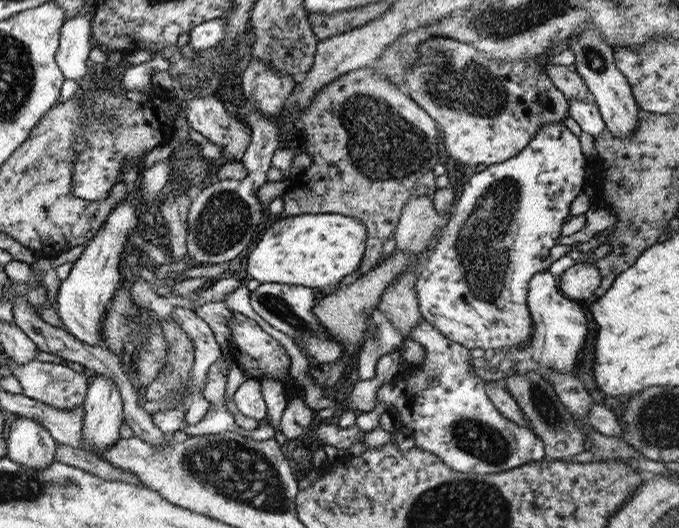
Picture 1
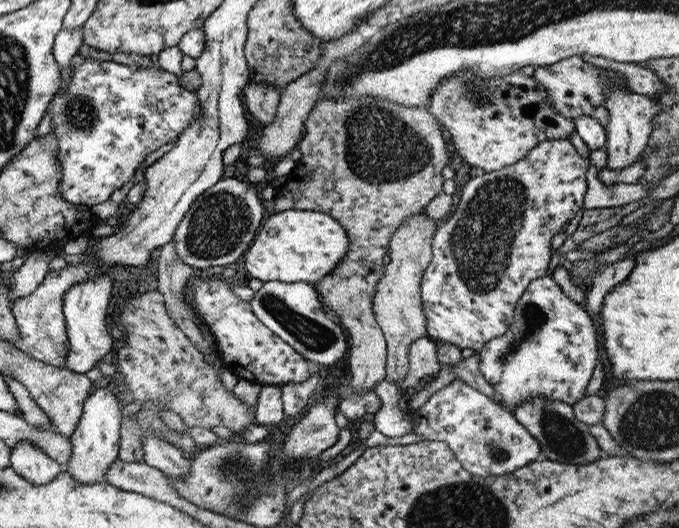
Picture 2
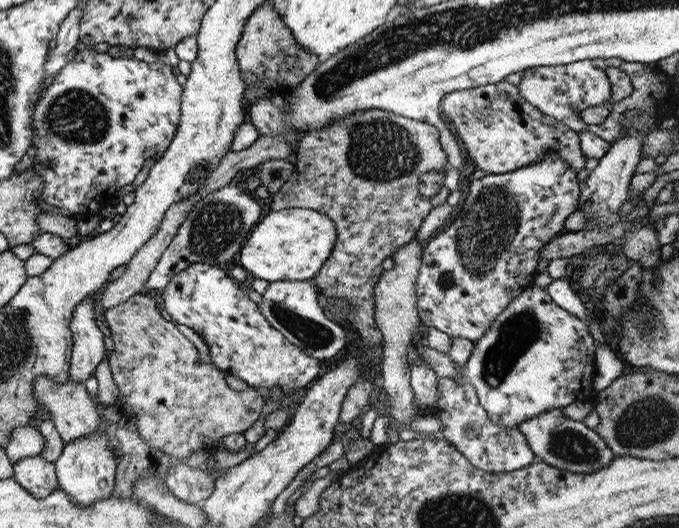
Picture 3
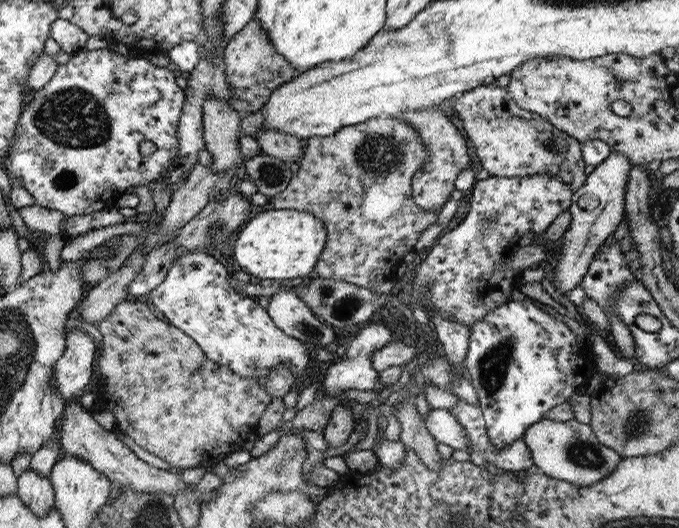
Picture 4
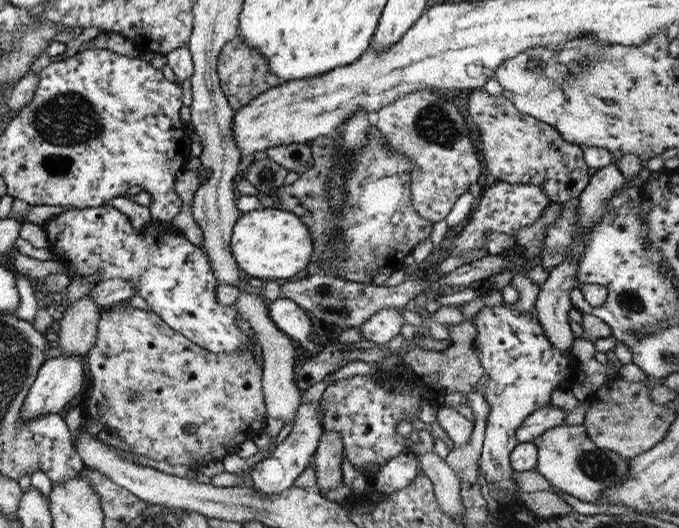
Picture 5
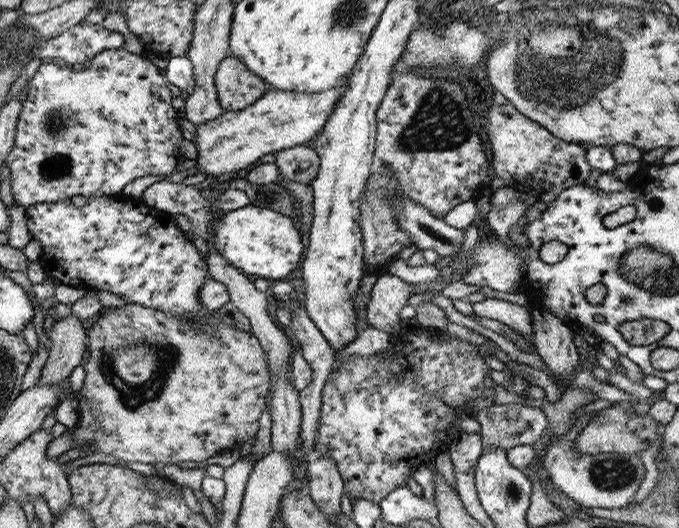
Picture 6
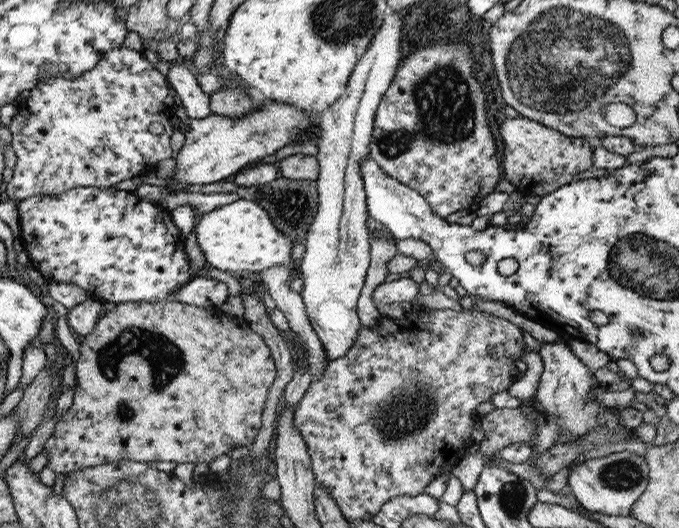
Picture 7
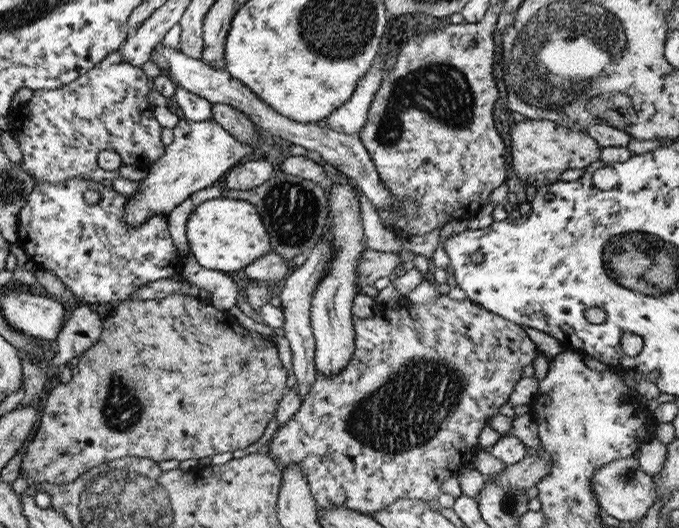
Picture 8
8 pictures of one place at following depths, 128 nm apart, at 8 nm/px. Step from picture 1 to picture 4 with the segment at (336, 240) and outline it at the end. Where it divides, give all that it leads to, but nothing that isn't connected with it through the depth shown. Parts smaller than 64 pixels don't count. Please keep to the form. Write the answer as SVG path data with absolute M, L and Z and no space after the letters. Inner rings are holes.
M273 209L259 212L244 222L231 243L229 253L240 270L260 280L269 278L280 282L289 278L307 279L325 245L325 239L327 232L314 217L302 211Z

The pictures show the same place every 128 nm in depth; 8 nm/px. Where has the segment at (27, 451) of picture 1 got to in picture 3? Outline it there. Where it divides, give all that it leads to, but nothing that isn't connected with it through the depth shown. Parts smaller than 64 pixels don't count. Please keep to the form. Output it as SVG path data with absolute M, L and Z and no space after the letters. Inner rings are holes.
M39 454L12 463L12 471L15 482L37 500L58 488L53 462L46 461Z

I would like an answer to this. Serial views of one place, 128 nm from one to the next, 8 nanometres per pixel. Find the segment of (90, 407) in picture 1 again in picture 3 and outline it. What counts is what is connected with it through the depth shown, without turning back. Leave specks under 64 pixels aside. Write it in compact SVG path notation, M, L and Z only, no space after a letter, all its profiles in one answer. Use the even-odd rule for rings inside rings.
M100 415L99 428L95 432L63 444L62 451L53 463L57 486L79 506L89 506L111 495L113 474L118 460L113 452L113 442L113 426Z

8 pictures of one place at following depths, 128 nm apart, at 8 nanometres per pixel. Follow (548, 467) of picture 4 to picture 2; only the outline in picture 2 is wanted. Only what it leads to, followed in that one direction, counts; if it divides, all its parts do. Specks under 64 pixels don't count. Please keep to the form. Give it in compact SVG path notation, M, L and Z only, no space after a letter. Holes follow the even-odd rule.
M529 398L527 402L515 406L511 413L539 443L540 458L561 464L589 464L603 455L595 438L589 433L589 426L583 425L574 417L573 408L567 403Z

